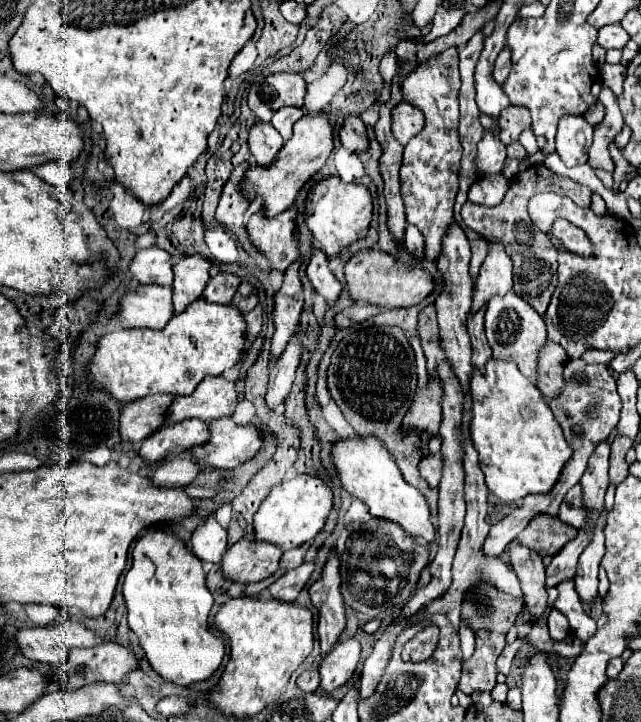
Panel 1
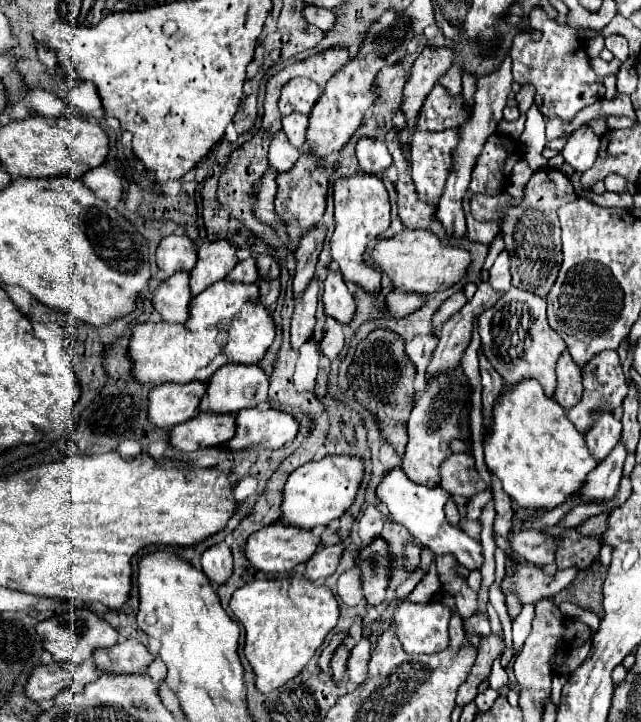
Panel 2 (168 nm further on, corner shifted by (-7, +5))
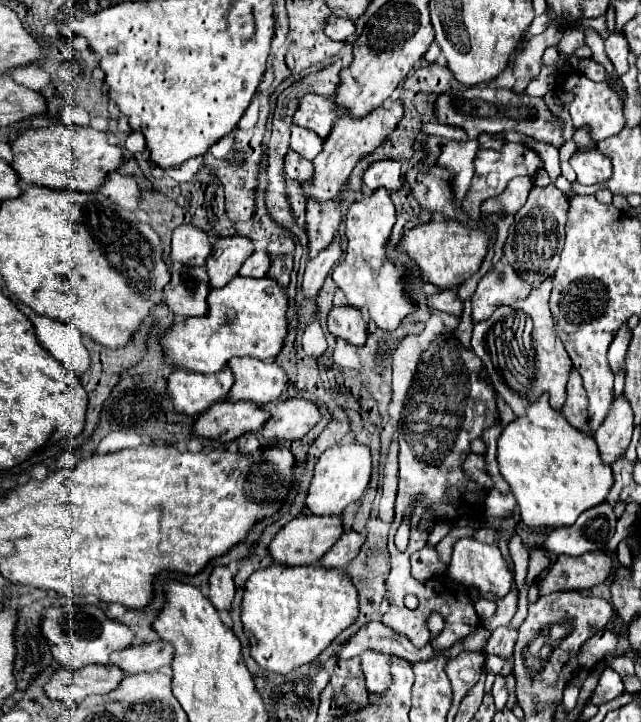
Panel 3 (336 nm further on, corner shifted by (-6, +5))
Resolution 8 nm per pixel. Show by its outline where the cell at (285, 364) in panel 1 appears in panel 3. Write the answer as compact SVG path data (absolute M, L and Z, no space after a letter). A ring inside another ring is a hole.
M336 238L326 250L322 250L322 254L318 254L314 260L310 260L306 264L306 272L304 272L304 282L302 282L302 294L308 300L314 300L328 276L328 272L334 268L334 264L338 262L342 254L340 248L340 240Z

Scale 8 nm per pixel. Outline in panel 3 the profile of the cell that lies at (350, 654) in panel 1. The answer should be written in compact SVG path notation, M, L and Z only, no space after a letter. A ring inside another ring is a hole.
M366 650L362 654L362 674L366 680L366 688L370 694L382 694L386 686L390 684L390 662L386 654L380 654L376 650Z

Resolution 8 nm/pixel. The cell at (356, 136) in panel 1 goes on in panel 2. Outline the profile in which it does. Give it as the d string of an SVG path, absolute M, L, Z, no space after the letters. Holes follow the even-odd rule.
M361 138L357 144L357 158L359 158L359 168L365 174L381 174L387 170L393 162L385 142L373 140L373 138Z

